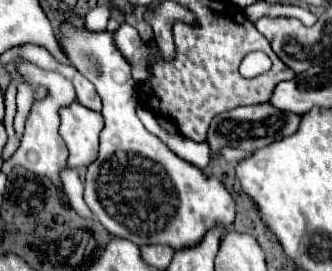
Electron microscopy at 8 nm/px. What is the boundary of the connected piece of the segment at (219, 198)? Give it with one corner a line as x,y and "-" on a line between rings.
63,25
61,47
71,59
71,65
97,87
97,93
103,99
101,115
105,119
105,127
99,139
99,155
87,167
85,179
85,203
101,221
101,225
111,235
123,237
135,245
167,245
173,251
199,245
207,231
217,225
231,225
235,219
235,203
223,183
217,177
203,175
203,171
179,159
137,119
137,85
131,79
129,63
123,59
123,55
119,55
117,47
113,47
113,33
89,33
83,27
77,29
71,25

